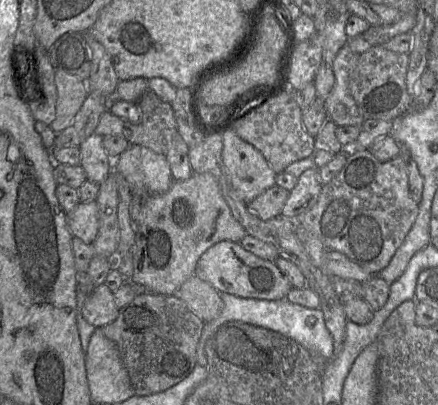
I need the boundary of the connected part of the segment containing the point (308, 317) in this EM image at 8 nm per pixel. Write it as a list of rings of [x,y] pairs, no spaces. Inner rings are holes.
[[[220,293],[224,303],[219,317],[206,322],[197,346],[197,364],[207,367],[205,344],[211,335],[222,324],[230,321],[238,321],[254,326],[266,328],[281,333],[297,341],[304,346],[312,355],[322,361],[330,361],[334,358],[333,339],[324,323],[324,315],[321,309],[310,309],[299,304],[294,304],[287,299],[261,300],[242,298],[228,293]]]

